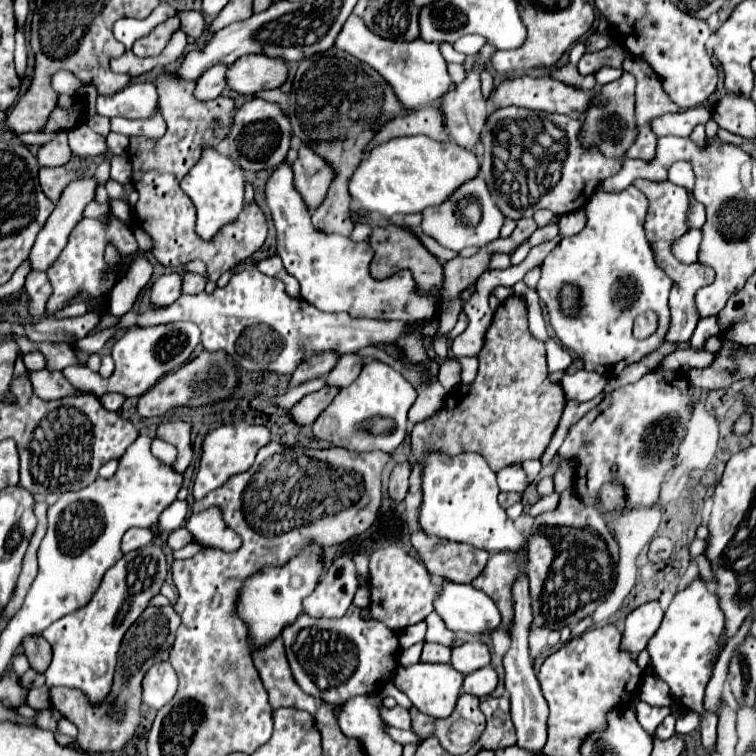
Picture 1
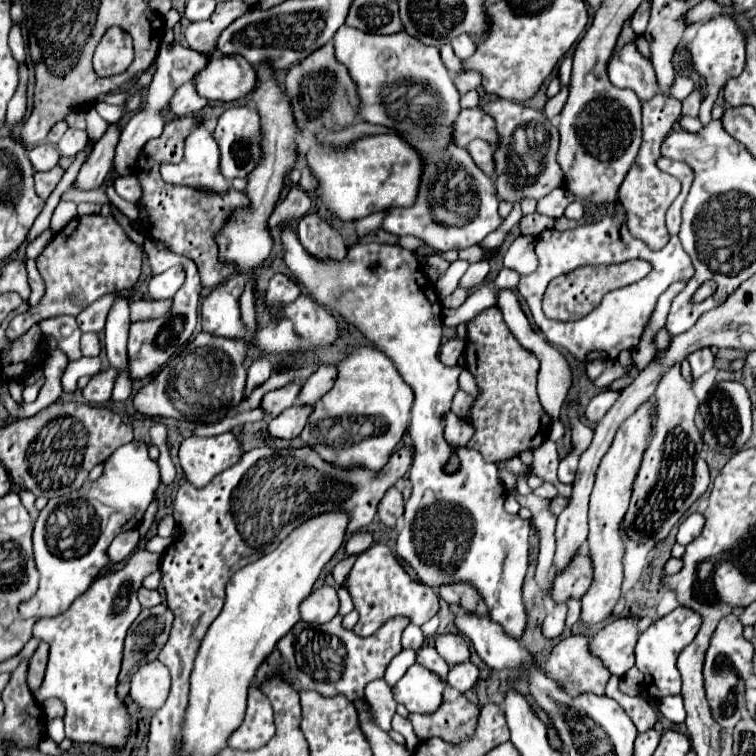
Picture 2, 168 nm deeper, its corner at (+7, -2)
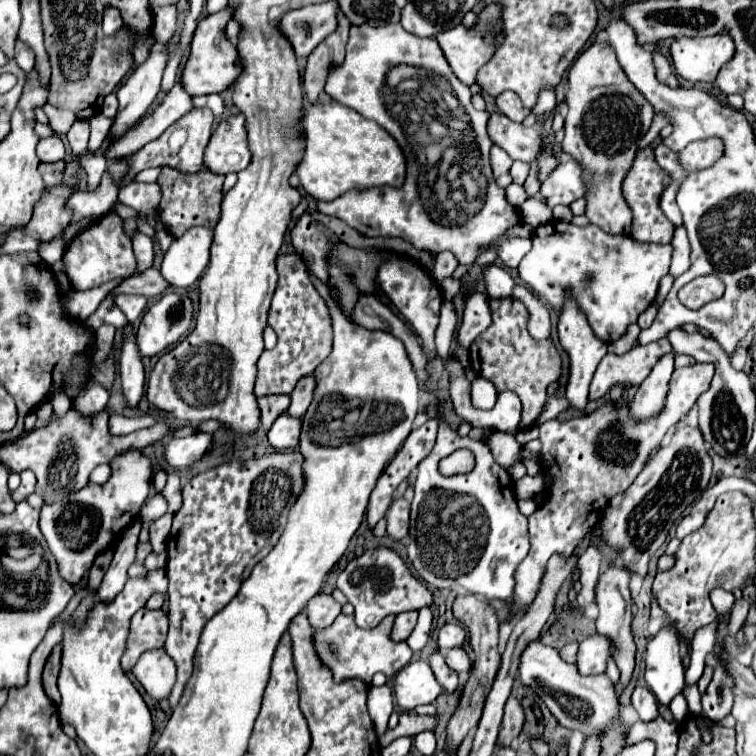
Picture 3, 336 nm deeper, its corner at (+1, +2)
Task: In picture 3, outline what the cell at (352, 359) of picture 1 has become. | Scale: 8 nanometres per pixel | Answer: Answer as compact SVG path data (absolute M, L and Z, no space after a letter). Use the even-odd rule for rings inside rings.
M311 376L299 380L299 384L295 386L295 392L291 392L291 404L287 408L287 414L293 418L301 418L311 404L313 390L315 390L315 380Z

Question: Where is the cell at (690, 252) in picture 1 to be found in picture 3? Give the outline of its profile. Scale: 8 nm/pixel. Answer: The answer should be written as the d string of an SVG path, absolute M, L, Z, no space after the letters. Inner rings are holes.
M549 222L533 230L533 248L519 264L521 280L557 312L563 304L563 290L571 288L581 310L603 342L621 338L629 324L655 300L659 280L669 272L671 246L635 242L631 238L611 236L599 226L585 228L569 222Z

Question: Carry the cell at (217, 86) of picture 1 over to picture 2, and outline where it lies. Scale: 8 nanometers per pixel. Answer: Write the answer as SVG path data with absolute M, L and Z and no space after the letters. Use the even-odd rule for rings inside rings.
M193 82L183 84L183 86L175 92L175 96L171 98L171 102L169 102L171 110L175 112L175 116L189 116L189 114L195 114L195 112L199 112L205 104L207 104L207 100L197 94Z

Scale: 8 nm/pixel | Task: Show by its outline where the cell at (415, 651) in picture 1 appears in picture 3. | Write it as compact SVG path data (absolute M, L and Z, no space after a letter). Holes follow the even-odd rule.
M387 684L379 686L379 688L371 686L367 706L369 706L369 714L373 718L377 734L383 734L387 730L389 714L393 712L393 694L391 694L391 688Z

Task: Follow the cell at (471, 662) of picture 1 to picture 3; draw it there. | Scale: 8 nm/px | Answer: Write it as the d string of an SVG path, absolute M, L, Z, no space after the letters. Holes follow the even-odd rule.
M445 624L439 628L439 650L445 652L465 642L465 630L459 624Z

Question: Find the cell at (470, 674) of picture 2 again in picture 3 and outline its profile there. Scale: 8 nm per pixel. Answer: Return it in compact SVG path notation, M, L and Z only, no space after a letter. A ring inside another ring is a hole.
M463 646L449 648L445 652L445 662L447 662L447 666L451 670L455 670L459 674L467 674L471 670L471 660L469 660L469 656L467 656L467 652L465 652Z

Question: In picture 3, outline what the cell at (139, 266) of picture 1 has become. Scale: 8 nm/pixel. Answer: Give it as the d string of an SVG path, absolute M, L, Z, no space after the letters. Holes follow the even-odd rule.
M127 326L125 334L123 334L119 370L121 370L121 386L123 386L123 394L125 394L125 404L127 404L127 408L135 410L139 406L139 400L145 390L145 372L143 372L139 348L133 340L131 326Z

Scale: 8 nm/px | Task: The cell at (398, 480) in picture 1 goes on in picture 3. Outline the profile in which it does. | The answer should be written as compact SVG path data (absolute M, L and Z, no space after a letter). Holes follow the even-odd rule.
M397 498L387 510L387 536L393 540L403 540L409 532L409 502Z

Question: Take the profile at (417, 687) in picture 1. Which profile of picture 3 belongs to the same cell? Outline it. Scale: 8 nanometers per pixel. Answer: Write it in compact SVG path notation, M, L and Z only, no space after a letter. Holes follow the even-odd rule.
M425 660L409 662L393 678L393 696L401 710L413 710L421 704L431 704L443 688L433 676L431 666Z

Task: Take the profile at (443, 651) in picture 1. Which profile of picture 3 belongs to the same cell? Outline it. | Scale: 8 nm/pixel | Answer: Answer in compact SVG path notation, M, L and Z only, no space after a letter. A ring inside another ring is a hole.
M435 652L431 656L431 668L433 668L433 674L435 674L437 682L443 686L445 692L453 694L459 688L459 674L455 674L455 670L451 670L445 664L445 660L443 660L443 656L439 652Z

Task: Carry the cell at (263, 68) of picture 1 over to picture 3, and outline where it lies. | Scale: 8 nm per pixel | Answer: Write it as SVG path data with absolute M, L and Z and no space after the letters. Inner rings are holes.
M225 8L217 14L211 14L203 20L199 20L193 44L191 44L191 54L189 60L185 62L181 70L181 84L187 88L191 96L201 96L201 94L219 94L225 88L229 88L237 78L241 68L237 66L237 48L225 38L225 26L233 16L233 8Z

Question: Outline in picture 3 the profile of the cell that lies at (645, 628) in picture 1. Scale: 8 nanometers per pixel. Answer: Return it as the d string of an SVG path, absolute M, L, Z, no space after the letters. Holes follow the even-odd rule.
M589 636L579 644L577 652L577 668L579 674L603 674L605 664L609 660L609 638L603 636Z

